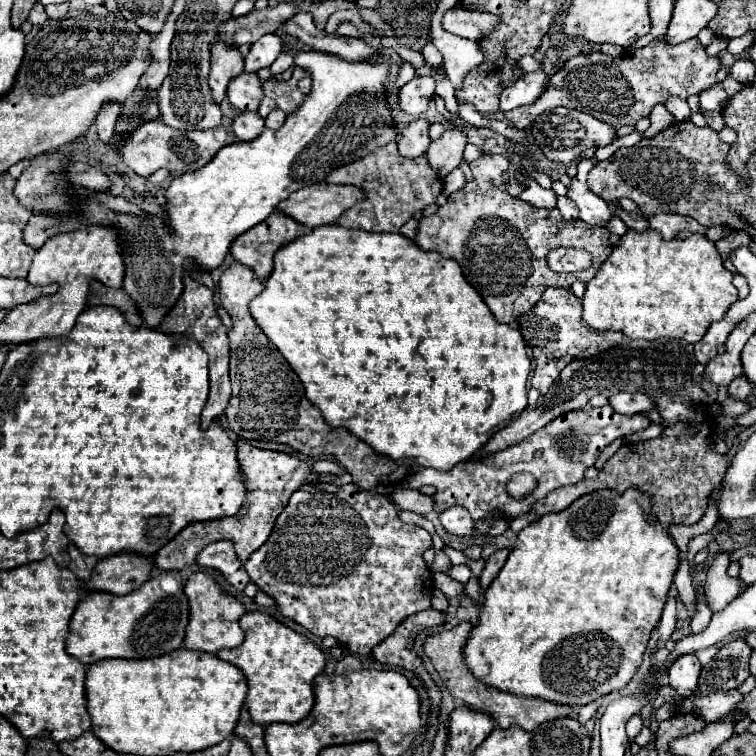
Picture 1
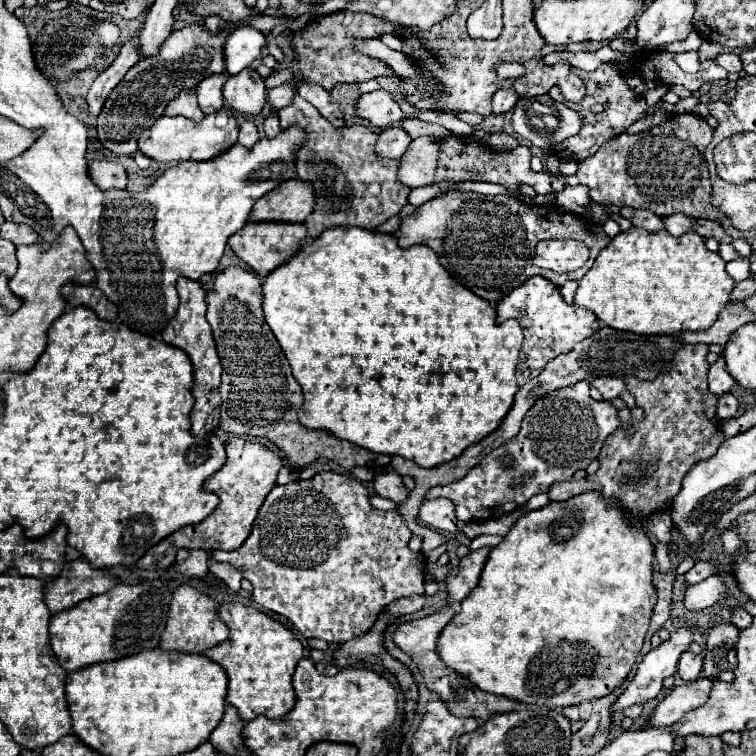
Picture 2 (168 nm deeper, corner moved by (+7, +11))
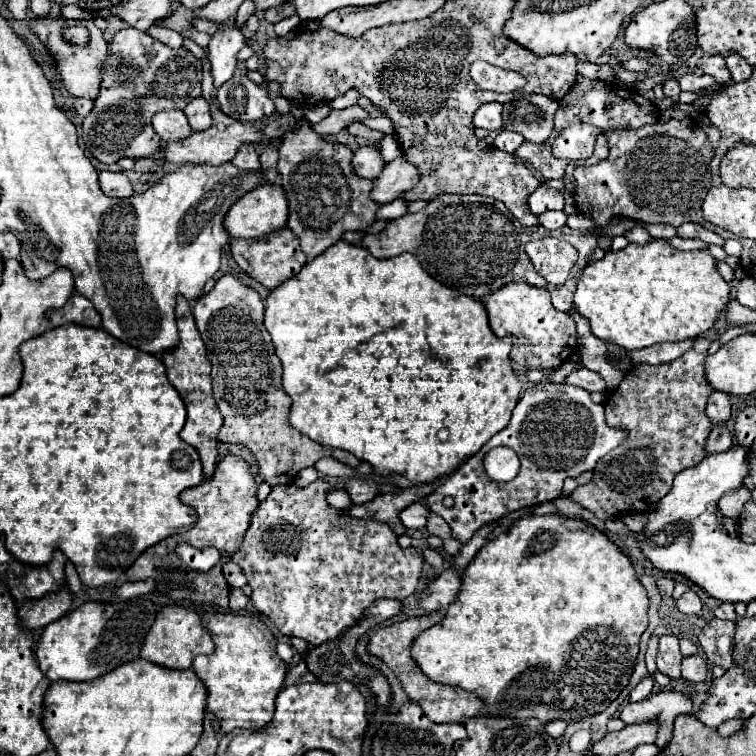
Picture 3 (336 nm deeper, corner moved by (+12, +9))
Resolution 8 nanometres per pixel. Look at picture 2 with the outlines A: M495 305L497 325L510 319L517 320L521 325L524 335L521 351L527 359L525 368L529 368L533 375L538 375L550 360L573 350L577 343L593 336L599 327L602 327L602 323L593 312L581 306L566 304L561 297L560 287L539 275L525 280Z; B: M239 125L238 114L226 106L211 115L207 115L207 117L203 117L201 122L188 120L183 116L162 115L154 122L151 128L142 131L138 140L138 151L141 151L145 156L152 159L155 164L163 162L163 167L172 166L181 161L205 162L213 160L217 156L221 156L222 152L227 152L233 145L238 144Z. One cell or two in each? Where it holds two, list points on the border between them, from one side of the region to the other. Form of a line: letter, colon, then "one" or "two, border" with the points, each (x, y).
A: one
B: one

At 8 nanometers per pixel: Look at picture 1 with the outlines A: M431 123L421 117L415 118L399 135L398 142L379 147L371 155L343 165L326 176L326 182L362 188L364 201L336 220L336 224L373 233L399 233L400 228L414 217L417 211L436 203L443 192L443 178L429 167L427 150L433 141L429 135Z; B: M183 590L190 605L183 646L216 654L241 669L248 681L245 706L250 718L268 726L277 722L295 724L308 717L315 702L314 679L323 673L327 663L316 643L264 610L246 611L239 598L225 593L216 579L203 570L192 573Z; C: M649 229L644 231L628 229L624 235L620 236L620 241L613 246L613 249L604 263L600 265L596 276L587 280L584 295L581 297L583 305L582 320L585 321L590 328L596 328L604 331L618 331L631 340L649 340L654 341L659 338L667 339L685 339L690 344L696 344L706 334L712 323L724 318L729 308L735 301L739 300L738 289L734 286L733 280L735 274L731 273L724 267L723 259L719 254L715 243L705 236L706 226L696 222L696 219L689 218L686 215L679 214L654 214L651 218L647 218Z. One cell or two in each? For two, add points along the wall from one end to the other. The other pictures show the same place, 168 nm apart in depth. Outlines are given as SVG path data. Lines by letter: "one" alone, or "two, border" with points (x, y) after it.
A: two, border (397, 142), (397, 149), (404, 157), (426, 156)
B: two, border (247, 612), (238, 621), (244, 633), (242, 642), (233, 648), (222, 648), (215, 653)
C: two, border (649, 228), (653, 228), (667, 239), (671, 238), (679, 230), (704, 234)

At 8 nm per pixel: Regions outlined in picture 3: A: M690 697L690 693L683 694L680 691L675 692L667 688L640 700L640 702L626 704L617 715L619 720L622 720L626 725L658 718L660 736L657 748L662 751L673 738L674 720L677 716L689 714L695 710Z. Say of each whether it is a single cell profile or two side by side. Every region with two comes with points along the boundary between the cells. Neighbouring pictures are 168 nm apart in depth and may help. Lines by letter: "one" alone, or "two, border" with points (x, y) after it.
A: one

